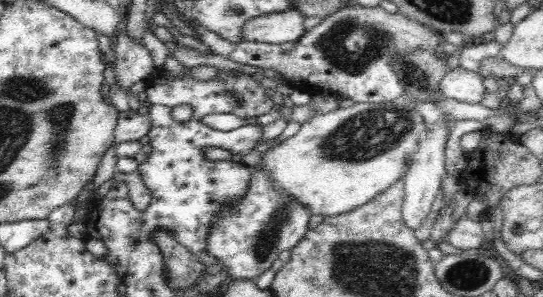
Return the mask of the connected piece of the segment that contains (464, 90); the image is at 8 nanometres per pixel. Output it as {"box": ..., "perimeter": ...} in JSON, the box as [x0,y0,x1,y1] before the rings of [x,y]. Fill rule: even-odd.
{"box":[440,67,487,104],"perimeter":[[[462,67],[449,68],[440,82],[445,98],[454,98],[458,102],[484,104],[487,92],[483,77],[478,72],[466,71]]]}

